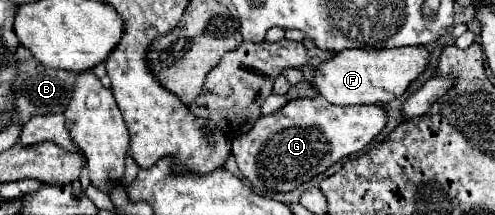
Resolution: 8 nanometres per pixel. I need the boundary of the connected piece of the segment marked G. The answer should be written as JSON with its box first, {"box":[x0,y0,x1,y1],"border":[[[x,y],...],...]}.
{"box":[231,95,385,193],"border":[[[321,95],[315,99],[295,99],[279,111],[259,117],[249,133],[233,139],[231,151],[253,189],[287,193],[311,181],[335,161],[365,149],[365,145],[385,127],[385,121],[381,105],[337,107]]]}

